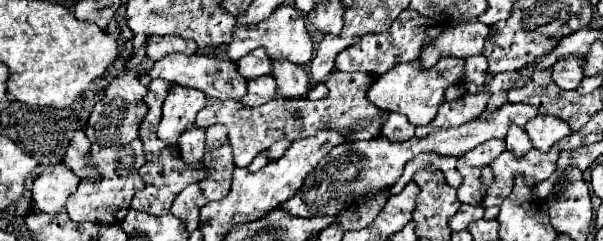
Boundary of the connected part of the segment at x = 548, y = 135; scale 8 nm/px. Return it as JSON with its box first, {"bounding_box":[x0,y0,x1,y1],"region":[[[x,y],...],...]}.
{"bounding_box":[524,115,572,151],"region":[[[538,115],[536,119],[528,121],[524,129],[530,141],[534,143],[534,149],[540,149],[540,151],[548,151],[556,141],[572,133],[562,119],[552,115]]]}

